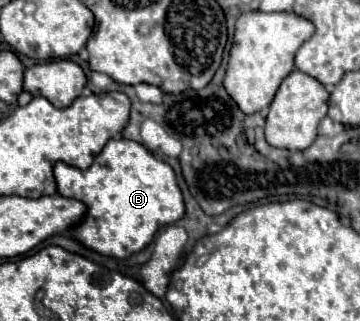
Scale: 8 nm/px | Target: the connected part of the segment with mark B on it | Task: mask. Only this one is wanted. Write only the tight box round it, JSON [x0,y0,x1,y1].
[54,139,184,259]

